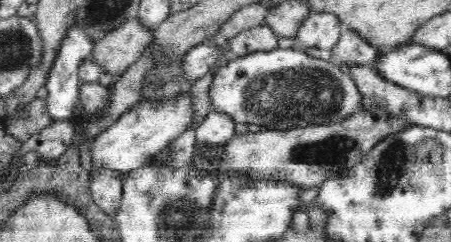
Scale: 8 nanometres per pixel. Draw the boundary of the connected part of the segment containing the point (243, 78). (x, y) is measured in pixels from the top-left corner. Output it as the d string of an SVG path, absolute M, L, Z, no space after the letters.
M277 48L273 51L232 57L214 76L209 95L213 101L212 112L225 114L235 123L259 124L264 130L286 131L291 128L307 128L311 125L335 124L364 108L362 95L346 70L337 67L326 55L321 59L311 58L297 48Z

